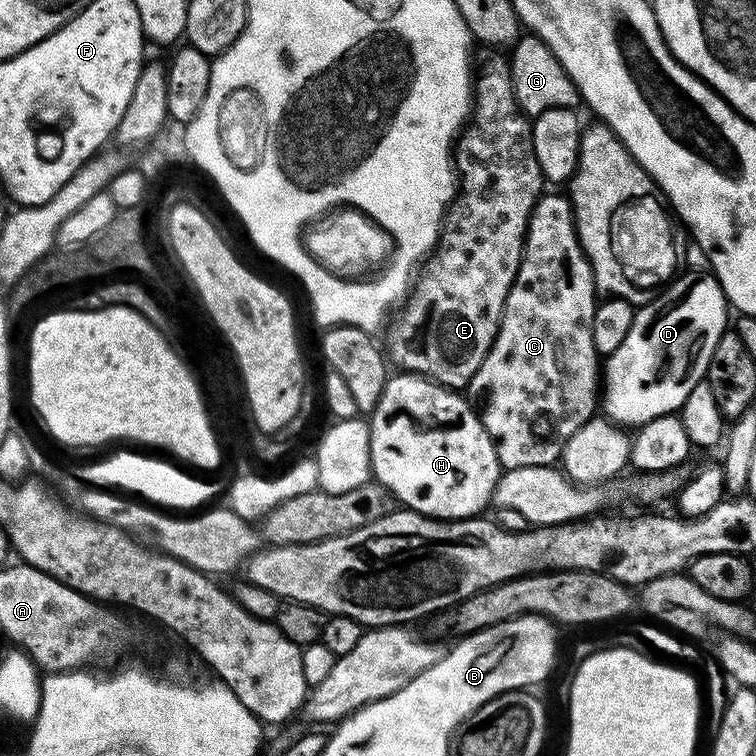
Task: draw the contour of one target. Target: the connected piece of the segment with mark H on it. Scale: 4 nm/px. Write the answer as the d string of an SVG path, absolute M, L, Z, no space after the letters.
M401 371L389 375L378 406L370 413L370 456L372 476L385 493L397 496L405 509L420 512L434 520L471 520L492 504L501 467L494 442L486 434L477 409L463 400L459 391L446 388L426 376Z

